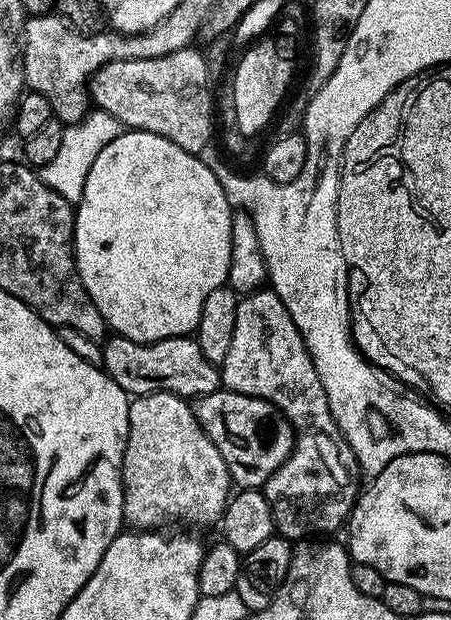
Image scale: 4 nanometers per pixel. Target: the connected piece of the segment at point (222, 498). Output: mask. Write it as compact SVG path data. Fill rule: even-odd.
M154 392L134 397L129 403L129 435L121 465L124 525L137 532L153 532L164 522L190 522L193 526L216 523L231 497L229 465L211 444L207 432L195 420L192 405L177 394Z

